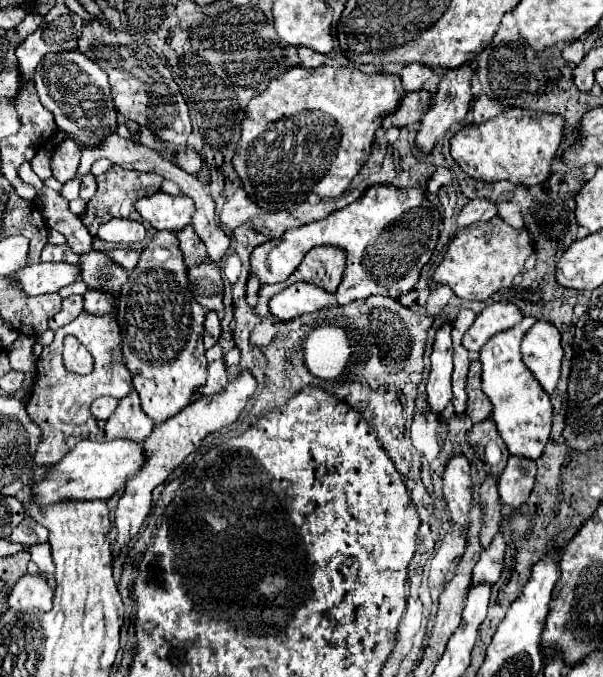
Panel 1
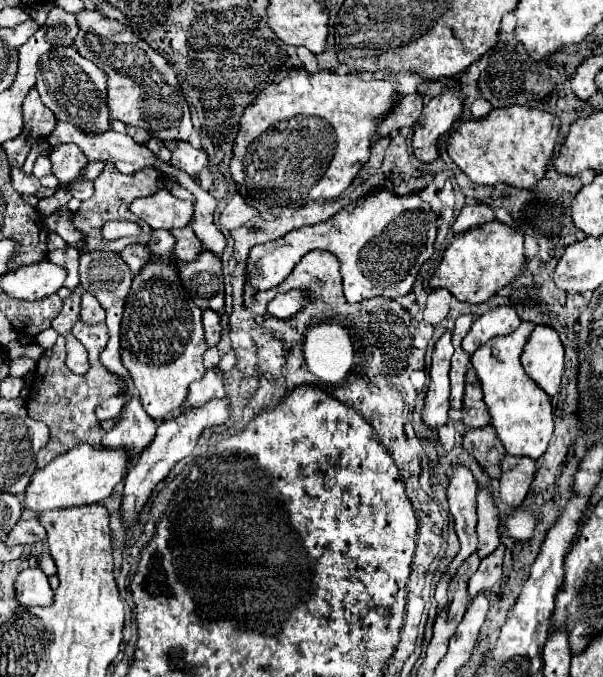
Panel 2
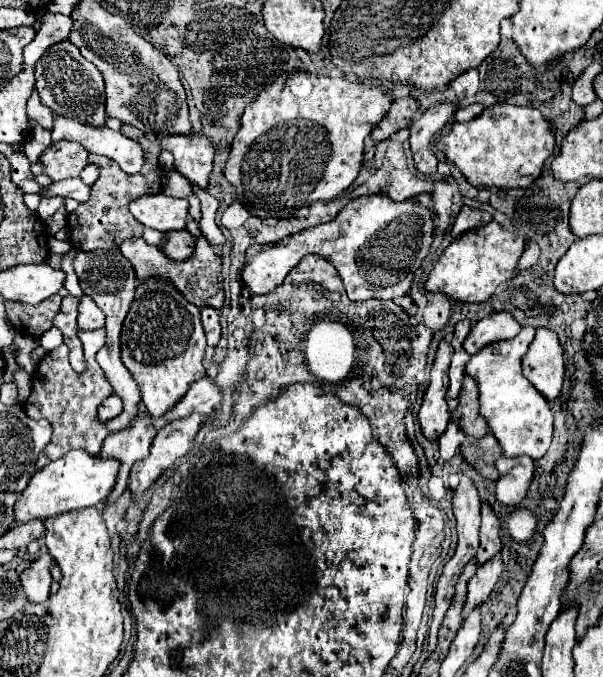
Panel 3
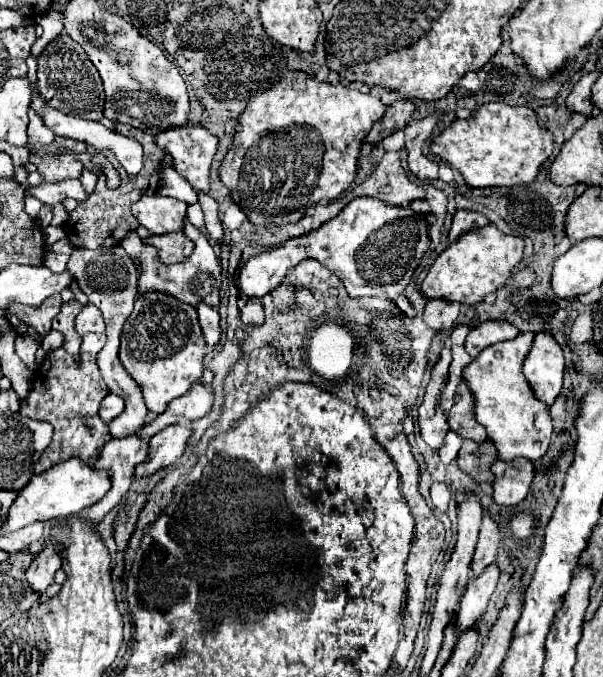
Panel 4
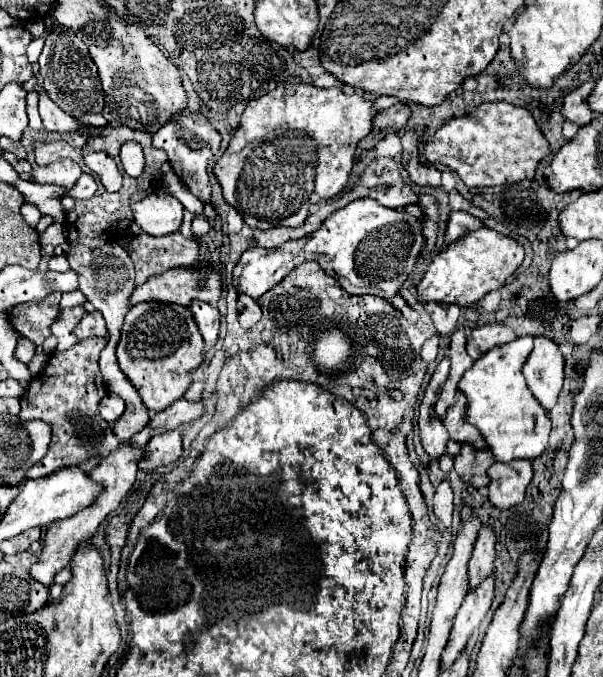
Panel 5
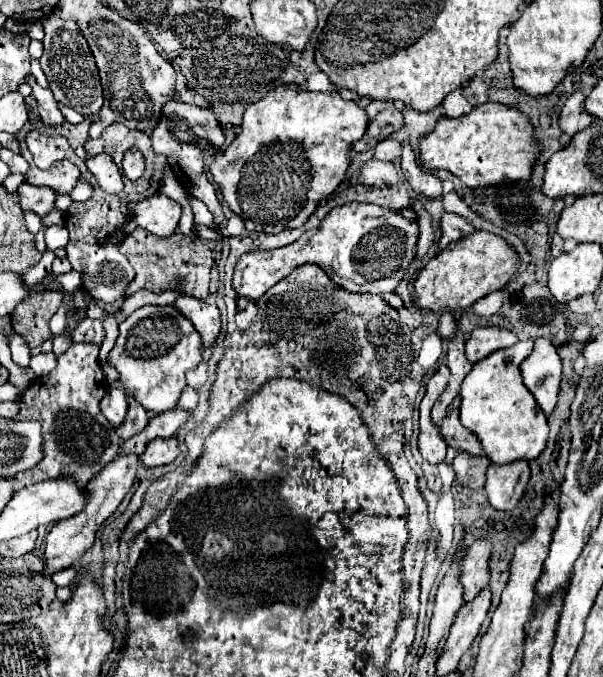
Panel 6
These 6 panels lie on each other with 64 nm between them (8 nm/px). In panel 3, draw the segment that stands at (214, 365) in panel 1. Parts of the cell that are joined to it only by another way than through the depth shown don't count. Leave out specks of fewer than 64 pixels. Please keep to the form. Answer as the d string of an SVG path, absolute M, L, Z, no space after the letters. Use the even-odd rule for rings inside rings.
M204 376L196 384L190 384L190 390L186 392L184 400L180 400L180 404L172 412L168 412L168 420L184 418L192 412L208 414L212 408L220 406L220 402L222 402L220 386L214 382L214 378Z

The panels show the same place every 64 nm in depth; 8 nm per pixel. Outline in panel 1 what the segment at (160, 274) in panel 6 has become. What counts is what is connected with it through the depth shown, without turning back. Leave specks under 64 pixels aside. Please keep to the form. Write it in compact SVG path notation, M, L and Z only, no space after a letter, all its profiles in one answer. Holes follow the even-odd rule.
M192 226L180 230L176 236L178 236L180 250L182 250L184 260L186 260L188 266L198 266L198 264L202 264L208 258L206 252L204 252L204 242L196 236Z

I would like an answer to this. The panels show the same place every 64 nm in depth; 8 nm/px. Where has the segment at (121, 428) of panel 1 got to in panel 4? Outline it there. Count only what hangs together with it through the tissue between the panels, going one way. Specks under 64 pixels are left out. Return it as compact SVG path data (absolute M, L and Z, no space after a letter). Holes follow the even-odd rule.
M134 432L126 438L112 438L110 442L106 442L104 450L96 460L96 468L104 468L110 472L112 488L100 502L96 502L92 508L86 508L78 516L84 516L92 524L98 524L112 508L120 504L122 496L130 488L134 466L146 460L146 456L148 456L148 440L142 438L140 432Z

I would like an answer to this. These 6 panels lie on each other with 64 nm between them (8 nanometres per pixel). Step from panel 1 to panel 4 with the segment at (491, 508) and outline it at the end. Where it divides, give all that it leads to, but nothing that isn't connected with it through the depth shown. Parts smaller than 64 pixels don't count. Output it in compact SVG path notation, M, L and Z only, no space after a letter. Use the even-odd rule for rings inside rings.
M484 510L484 518L482 518L482 526L480 526L480 540L478 540L476 554L474 554L474 560L472 560L472 566L470 566L474 576L478 576L480 570L484 570L488 564L492 564L496 560L498 546L500 546L498 524Z

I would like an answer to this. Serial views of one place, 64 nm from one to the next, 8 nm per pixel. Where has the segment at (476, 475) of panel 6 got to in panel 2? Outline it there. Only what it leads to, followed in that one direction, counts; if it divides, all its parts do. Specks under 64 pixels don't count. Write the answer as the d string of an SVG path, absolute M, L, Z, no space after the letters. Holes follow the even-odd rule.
M488 424L488 426L484 426L484 428L472 428L472 430L468 430L468 432L464 434L462 446L480 462L480 466L484 468L484 472L486 472L490 478L500 478L500 466L490 466L490 464L486 462L486 454L488 454L488 450L490 450L492 446L498 448L500 456L506 454L506 450L504 450L500 438L496 436L496 430L492 428L492 424Z

